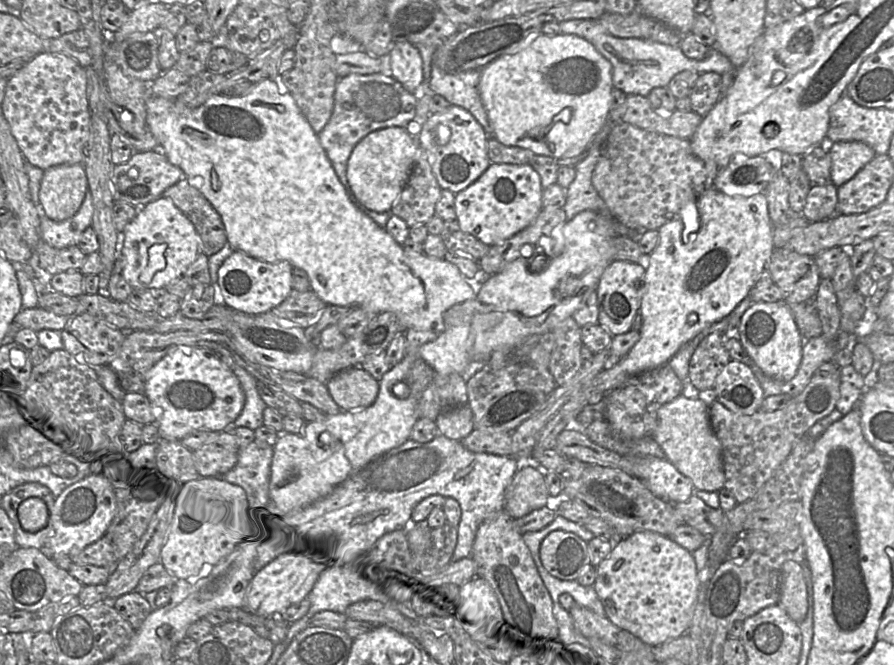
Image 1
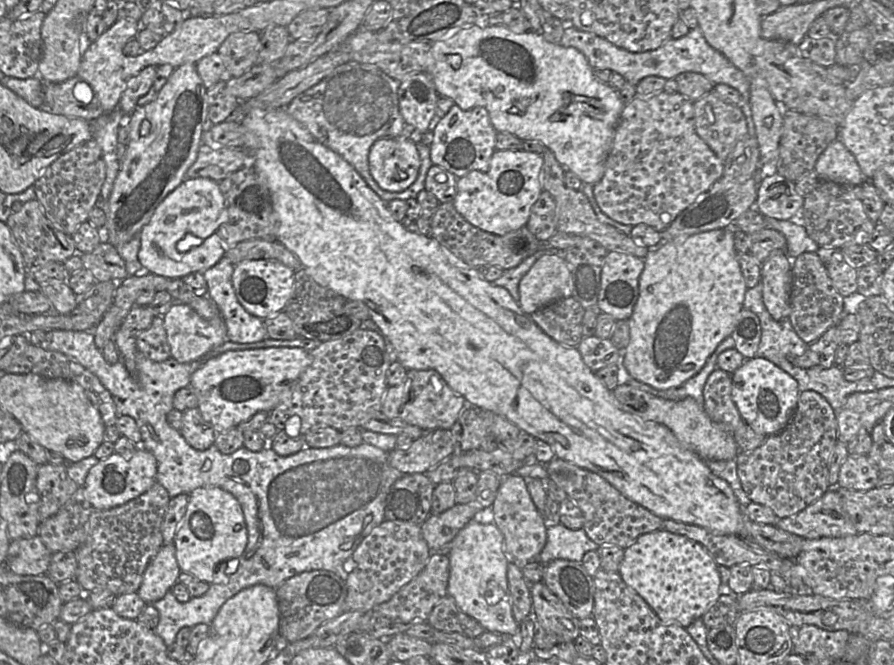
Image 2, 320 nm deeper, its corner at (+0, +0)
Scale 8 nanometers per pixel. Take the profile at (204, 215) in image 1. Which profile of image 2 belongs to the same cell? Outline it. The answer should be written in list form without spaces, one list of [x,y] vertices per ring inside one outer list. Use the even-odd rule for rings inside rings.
[[[252,165],[245,166],[219,182],[224,196],[224,208],[217,235],[231,248],[236,244],[252,239],[277,241],[277,215],[266,186],[259,179]]]

